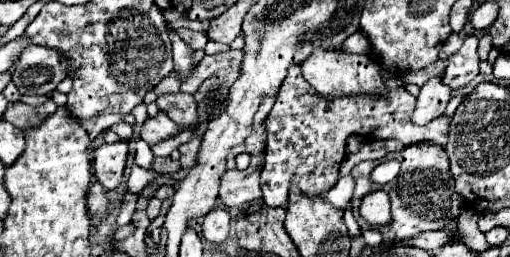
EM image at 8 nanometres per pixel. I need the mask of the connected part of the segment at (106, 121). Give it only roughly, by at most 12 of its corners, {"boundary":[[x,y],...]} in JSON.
{"boundary":[[105,114],[81,119],[93,140],[104,129],[124,122],[124,115]]}

